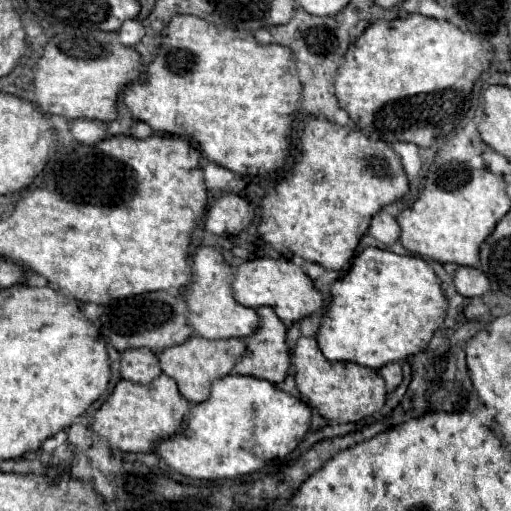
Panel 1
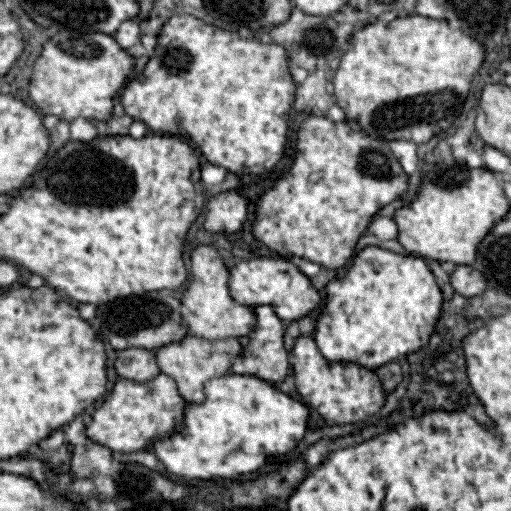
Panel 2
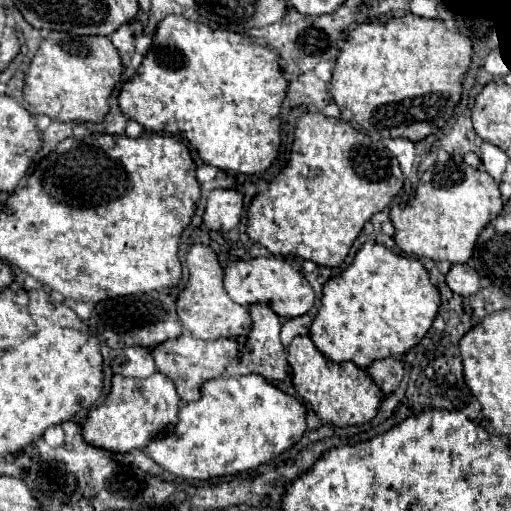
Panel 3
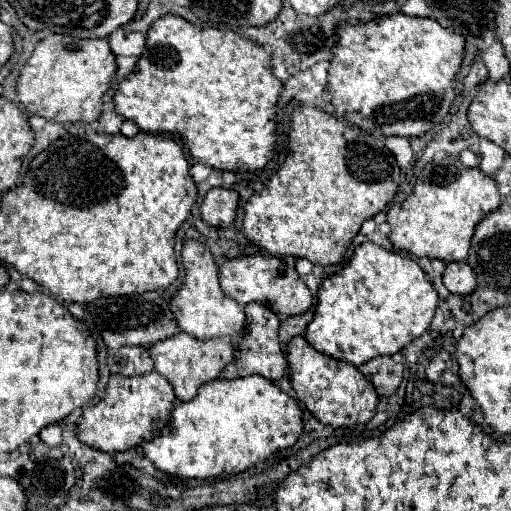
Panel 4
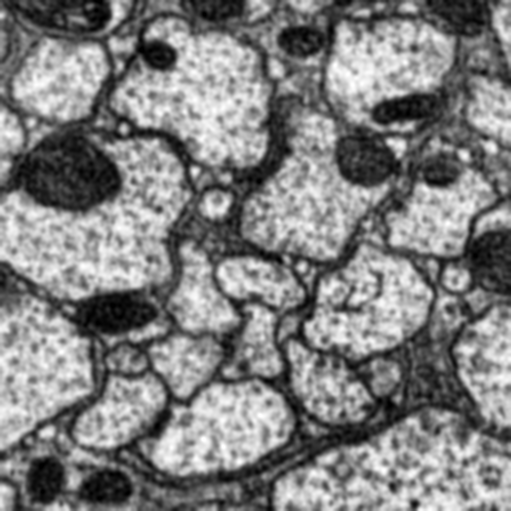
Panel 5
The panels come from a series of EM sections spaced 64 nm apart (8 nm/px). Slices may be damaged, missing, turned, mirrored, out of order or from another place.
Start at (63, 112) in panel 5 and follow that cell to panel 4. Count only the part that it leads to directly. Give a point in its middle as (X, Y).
(66, 80)

